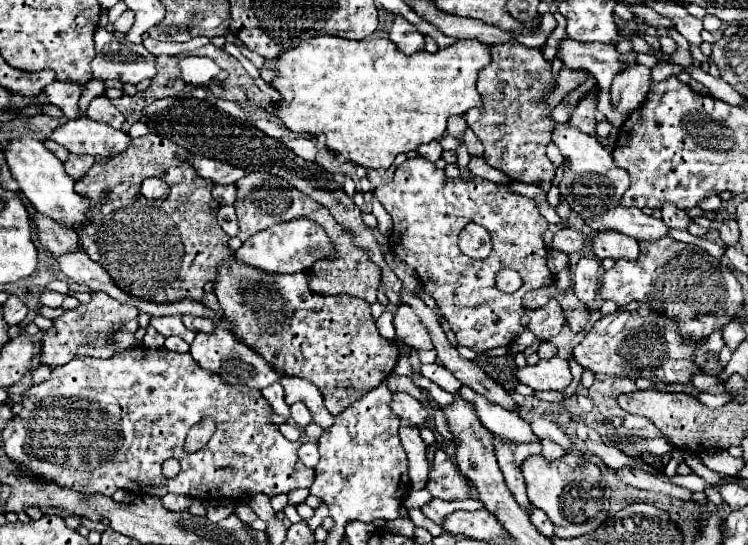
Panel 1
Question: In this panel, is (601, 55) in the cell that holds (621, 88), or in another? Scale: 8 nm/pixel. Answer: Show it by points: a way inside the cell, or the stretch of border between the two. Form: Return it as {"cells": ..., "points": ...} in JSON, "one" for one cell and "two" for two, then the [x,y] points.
{"cells":"two","points":[[628,115],[621,115],[621,113],[614,110],[610,89],[617,74],[638,63]]}

